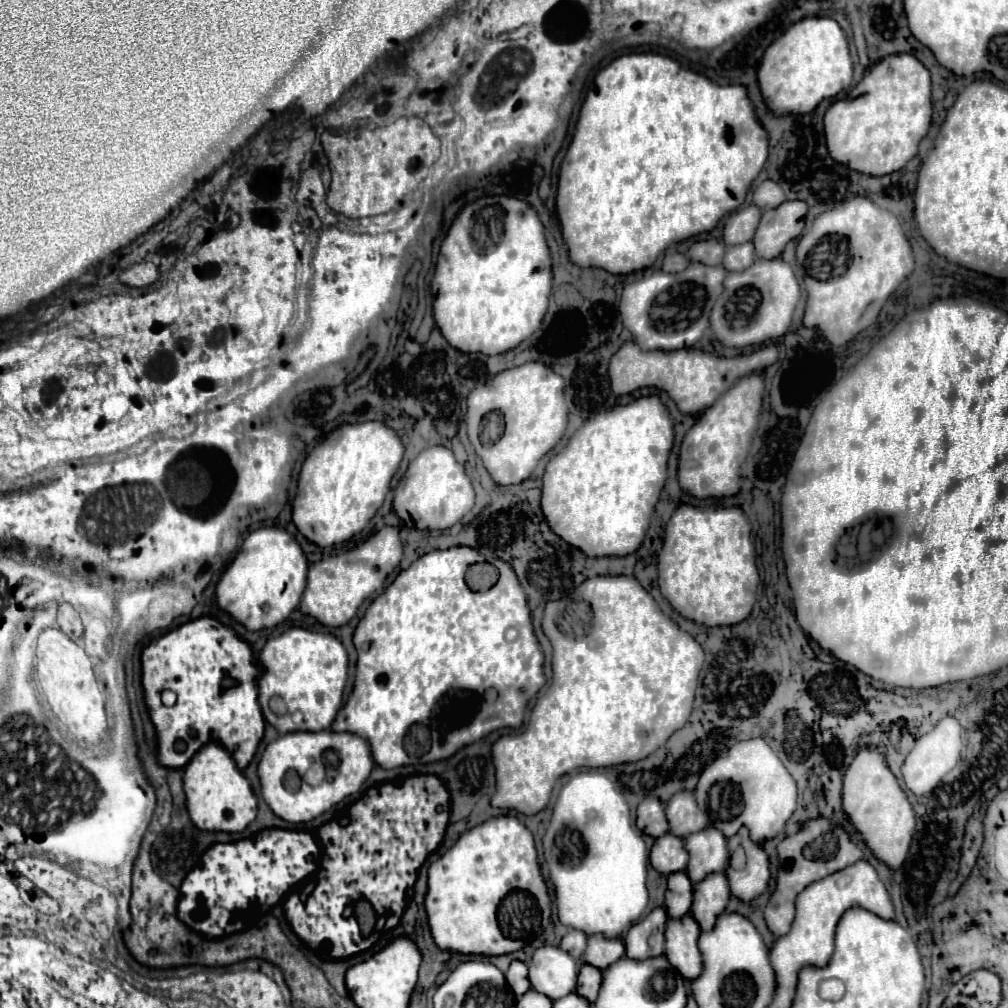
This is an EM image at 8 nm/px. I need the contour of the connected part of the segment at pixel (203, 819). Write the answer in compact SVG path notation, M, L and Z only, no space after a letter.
M220 743L204 745L186 765L184 791L190 819L196 823L196 827L206 831L244 831L258 813L258 801L252 793L248 777L240 771L232 755Z

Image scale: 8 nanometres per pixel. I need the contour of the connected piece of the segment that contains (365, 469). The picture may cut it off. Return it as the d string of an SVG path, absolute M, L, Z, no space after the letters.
M382 421L340 425L304 461L292 521L298 531L320 547L344 543L360 533L384 503L390 481L400 467L404 445L400 435Z

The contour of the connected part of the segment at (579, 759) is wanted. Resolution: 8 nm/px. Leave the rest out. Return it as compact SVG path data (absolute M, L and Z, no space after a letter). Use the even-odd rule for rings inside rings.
M628 575L592 577L586 579L576 593L578 597L588 599L592 607L594 619L588 635L620 635L620 639L561 637L561 632L568 631L542 627L554 647L554 679L548 691L537 699L526 731L500 737L492 745L492 759L496 765L496 793L490 801L492 807L534 815L548 805L552 787L564 773L580 769L580 763L584 763L584 767L608 767L646 759L656 747L664 745L674 731L682 729L692 713L704 651L690 633L682 631L662 613L638 579ZM652 647L656 647L656 675L652 675Z

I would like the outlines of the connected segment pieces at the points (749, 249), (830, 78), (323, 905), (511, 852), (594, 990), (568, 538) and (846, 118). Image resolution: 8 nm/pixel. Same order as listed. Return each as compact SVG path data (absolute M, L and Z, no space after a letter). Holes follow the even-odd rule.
M742 243L742 245L730 245L722 265L728 267L728 271L744 271L744 267L750 267L756 259L756 251L754 251L754 243Z
M804 17L794 23L764 53L758 83L768 107L778 115L784 111L814 111L822 99L836 97L852 81L852 59L842 27L830 17Z
M412 775L402 785L382 783L366 791L342 819L332 819L318 829L318 839L324 849L324 859L316 873L316 883L304 901L292 901L292 893L286 899L286 919L294 923L294 933L304 939L322 959L346 959L368 950L376 941L362 941L354 915L348 913L348 905L360 897L368 899L374 907L392 907L392 915L402 917L406 905L414 895L414 883L418 869L426 858L442 844L450 817L450 793L448 787L436 775ZM392 825L398 825L398 833L392 833Z
M512 815L492 817L478 827L464 831L456 845L428 869L426 913L432 937L444 951L458 951L466 955L504 955L518 951L542 935L544 927L550 923L550 905L534 837L526 825Z
M582 963L580 973L578 973L578 989L576 989L576 993L580 997L588 999L590 1003L594 1003L596 997L598 997L600 985L602 985L602 971L598 967L594 967L594 965Z
M658 395L638 397L628 405L618 405L612 411L604 411L604 413L598 413L596 417L588 419L570 437L566 449L562 453L558 453L554 459L550 459L550 463L546 465L546 471L544 471L544 479L542 479L542 483L544 483L542 485L542 511L544 511L544 517L548 519L548 525L552 527L552 531L556 531L556 535L560 535L572 547L580 547L580 551L584 551L586 555L596 555L596 557L612 555L614 557L614 555L630 555L630 553L634 553L640 547L640 543L642 543L642 539L644 539L644 535L648 531L650 517L652 517L654 507L658 503L658 497L662 493L662 487L664 487L664 481L666 481L666 463L668 463L672 443L674 443L674 421L670 417L670 411L666 409L666 405L660 401Z
M896 53L872 63L846 99L834 101L824 115L824 133L832 159L868 175L900 171L918 153L918 145L930 129L930 95L930 71L914 55Z

